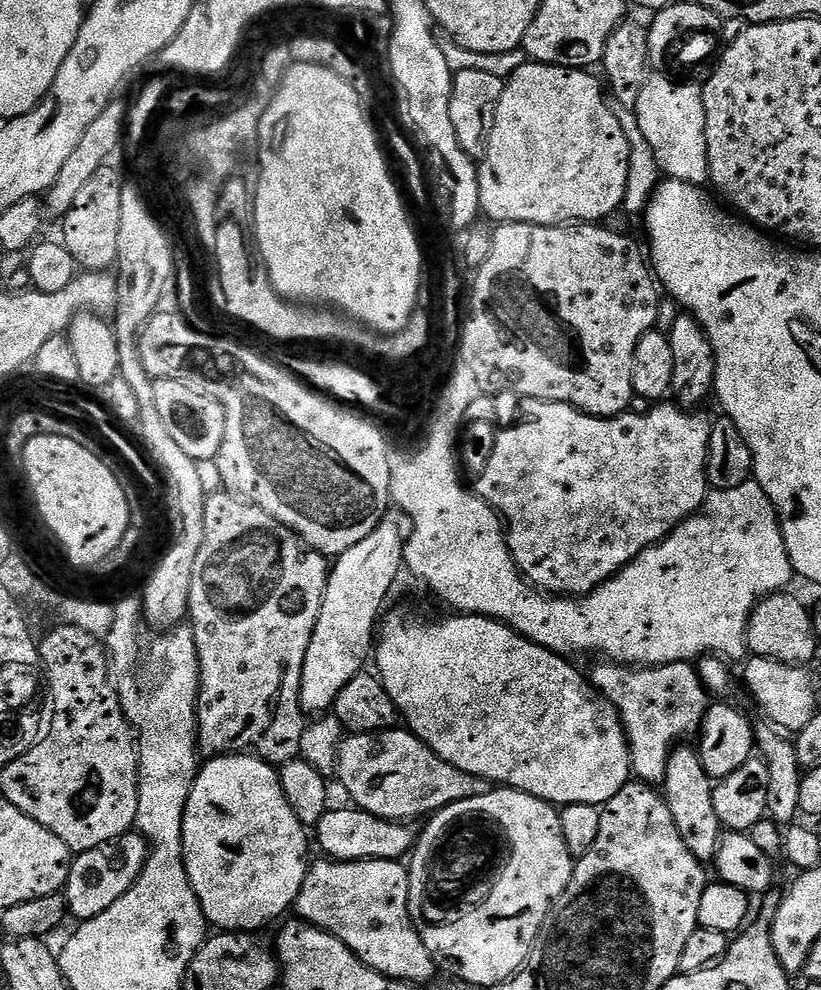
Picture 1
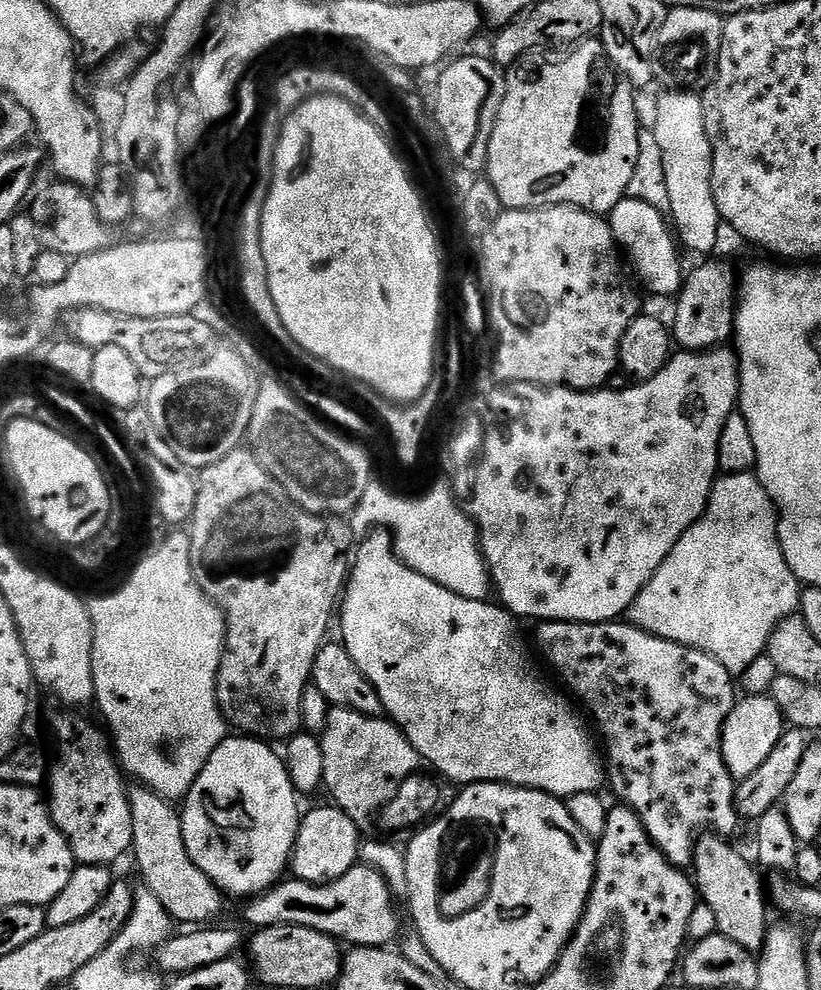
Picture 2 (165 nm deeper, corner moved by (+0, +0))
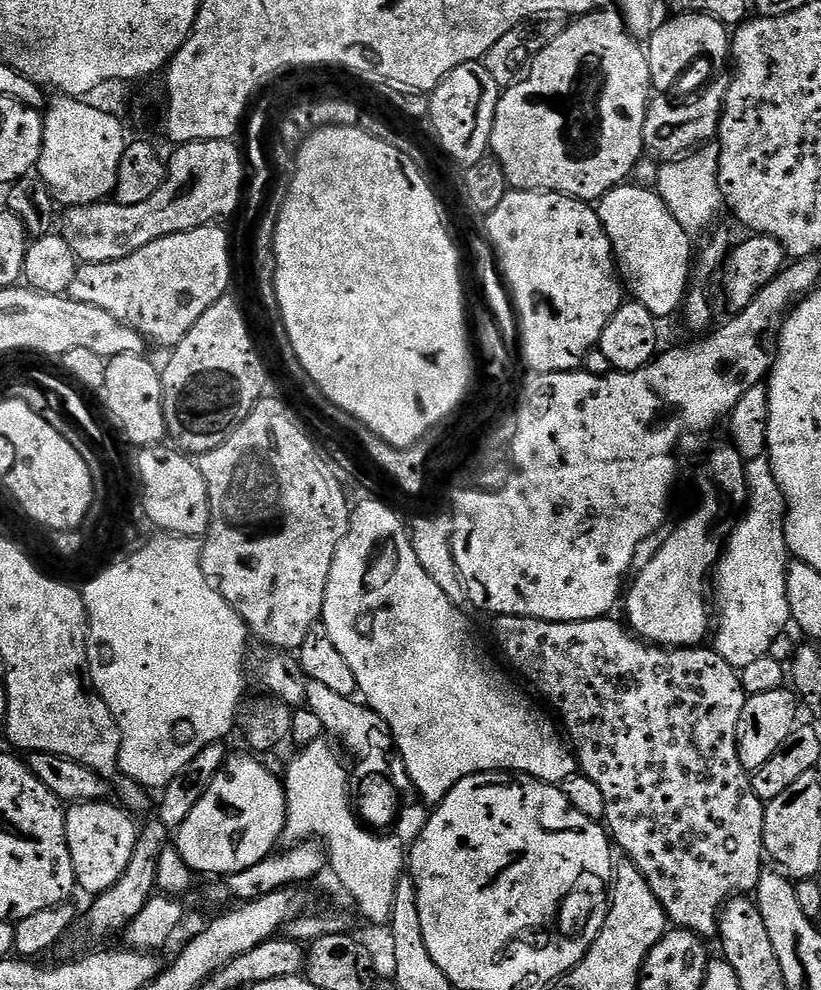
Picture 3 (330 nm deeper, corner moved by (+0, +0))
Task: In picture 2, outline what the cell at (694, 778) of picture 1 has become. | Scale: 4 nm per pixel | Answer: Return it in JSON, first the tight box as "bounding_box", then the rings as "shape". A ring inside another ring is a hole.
{"bounding_box":[691,834,770,954],"shape":[[[705,834],[696,841],[691,871],[694,873],[699,899],[714,912],[717,933],[756,954],[764,947],[764,935],[770,927],[769,905],[766,903],[765,881],[760,881],[761,873],[754,867],[753,861],[749,860],[725,837]]]}

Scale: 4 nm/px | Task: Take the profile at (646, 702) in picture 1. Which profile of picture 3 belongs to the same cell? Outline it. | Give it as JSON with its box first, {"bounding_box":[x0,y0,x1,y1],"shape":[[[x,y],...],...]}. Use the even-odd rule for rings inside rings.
{"bounding_box":[495,616,765,938],"shape":[[[529,616],[495,617],[496,640],[504,651],[504,656],[552,703],[551,711],[558,717],[571,747],[574,749],[576,763],[583,775],[598,782],[598,790],[602,790],[602,799],[606,801],[606,814],[603,823],[614,841],[615,847],[625,852],[627,859],[646,878],[650,890],[654,890],[654,898],[668,915],[669,921],[677,929],[692,931],[703,938],[715,937],[720,927],[720,909],[733,896],[755,893],[758,878],[765,863],[764,850],[764,805],[752,789],[752,778],[742,766],[738,758],[736,735],[738,722],[742,718],[744,703],[749,695],[745,692],[737,669],[726,662],[711,647],[695,648],[661,648],[655,644],[642,642],[623,623],[613,618],[598,620],[579,620],[578,622],[550,622]]]}

